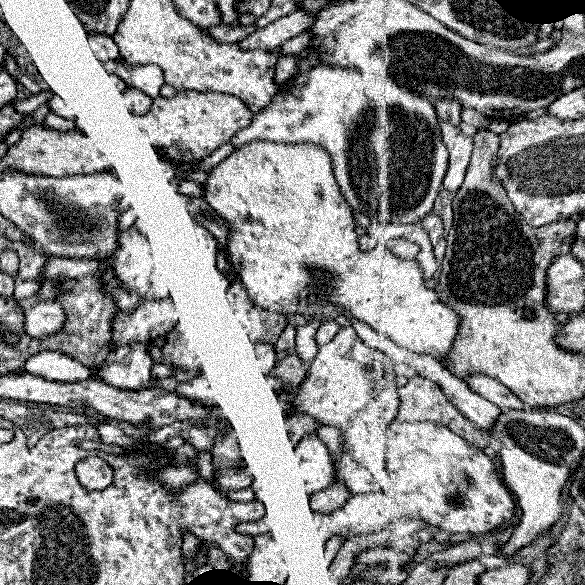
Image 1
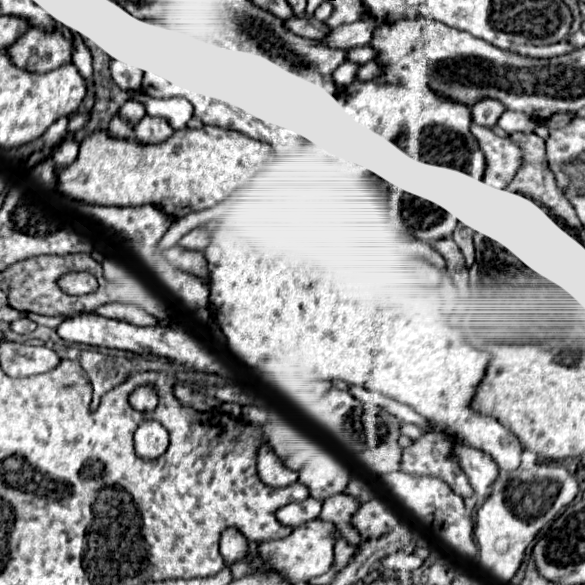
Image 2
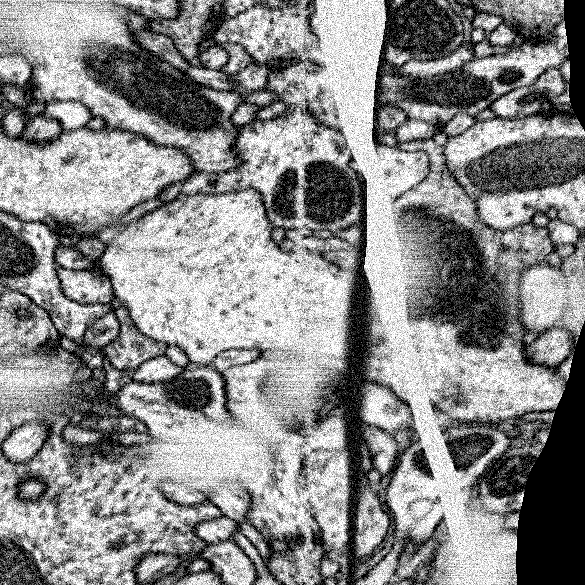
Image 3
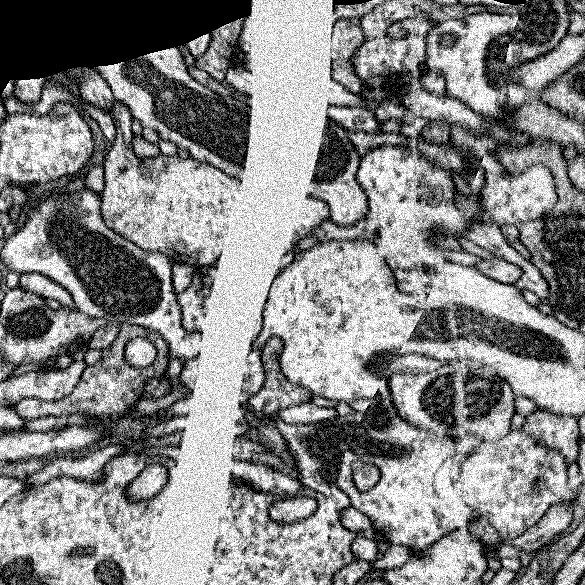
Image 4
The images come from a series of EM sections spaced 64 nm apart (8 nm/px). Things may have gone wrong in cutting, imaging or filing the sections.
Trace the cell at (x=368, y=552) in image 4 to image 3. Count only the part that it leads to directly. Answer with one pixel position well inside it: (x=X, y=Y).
(x=217, y=530)

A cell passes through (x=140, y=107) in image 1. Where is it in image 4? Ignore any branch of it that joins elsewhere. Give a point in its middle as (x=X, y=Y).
(x=142, y=149)

